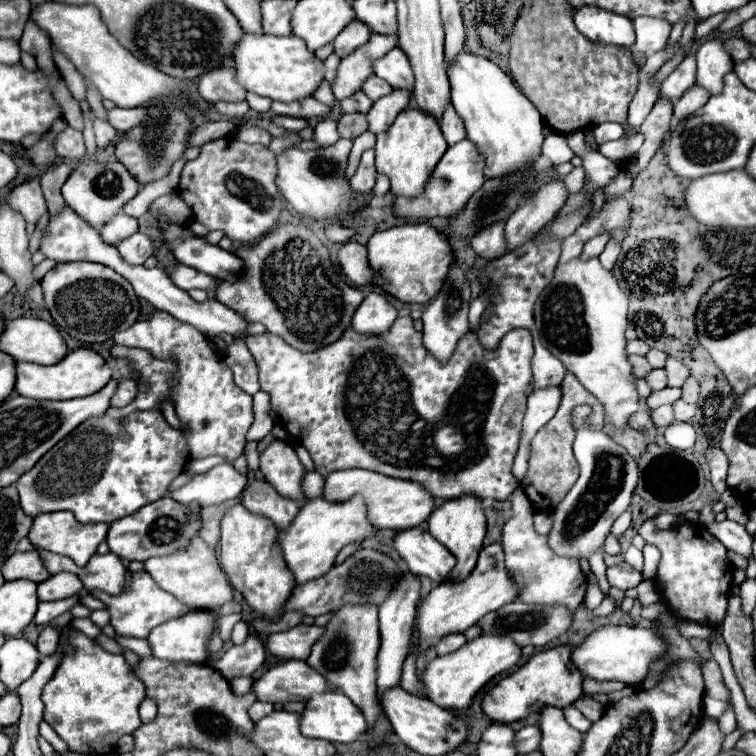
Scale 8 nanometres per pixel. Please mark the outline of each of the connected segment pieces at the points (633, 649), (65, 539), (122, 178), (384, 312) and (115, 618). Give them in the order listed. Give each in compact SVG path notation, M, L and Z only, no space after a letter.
M602 626L574 648L572 662L582 672L582 676L590 676L596 680L620 680L624 684L640 684L650 674L652 662L660 660L666 652L668 646L666 642L662 642L654 626Z
M48 512L48 514L40 514L34 518L32 530L28 534L30 542L36 544L38 548L50 550L54 554L62 554L72 558L78 566L84 566L94 554L98 544L106 538L108 532L108 524L106 522L98 522L98 524L82 524L74 518L72 512Z
M82 160L72 166L72 172L62 186L62 196L66 204L70 204L74 212L78 212L86 222L90 222L92 226L102 226L114 214L118 214L122 204L132 200L138 194L138 190L140 190L138 182L130 176L130 172L126 172L126 168L120 162Z
M370 292L352 316L352 326L358 332L380 334L398 318L396 308L386 300L384 292Z
M144 570L134 572L130 588L118 596L110 596L110 594L100 592L100 590L90 590L90 594L106 604L106 608L110 612L110 624L114 626L114 630L120 636L146 638L152 632L152 628L156 628L158 624L172 620L172 618L178 618L178 616L184 616L186 612L195 611L193 608L186 608L184 604L178 604L174 600L174 596L170 596L168 592L162 592L162 588L158 588L158 584L154 584L150 574Z

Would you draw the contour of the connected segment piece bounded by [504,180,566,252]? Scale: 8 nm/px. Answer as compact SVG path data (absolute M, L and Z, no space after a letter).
M562 180L546 182L536 190L508 220L506 220L506 252L514 252L528 240L536 236L536 232L556 216L566 200L566 186Z

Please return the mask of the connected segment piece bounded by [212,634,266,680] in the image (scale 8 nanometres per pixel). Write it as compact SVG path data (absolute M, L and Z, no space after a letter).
M248 636L242 646L228 646L222 654L222 658L212 664L216 670L220 670L226 680L238 678L238 676L252 676L254 670L258 670L266 660L266 650L260 638Z

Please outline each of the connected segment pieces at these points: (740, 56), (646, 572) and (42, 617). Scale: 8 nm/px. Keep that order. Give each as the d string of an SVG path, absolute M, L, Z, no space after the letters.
M726 38L724 48L730 54L730 58L734 60L734 64L750 58L750 44L744 38Z
M646 544L644 548L644 568L642 568L642 580L652 580L658 568L658 550L652 548L650 544Z
M79 596L64 598L64 600L40 602L40 604L38 604L38 612L36 612L36 616L34 616L34 622L36 622L36 624L48 624L48 622L52 622L56 616L60 616L62 612L71 610L77 603L80 603Z

